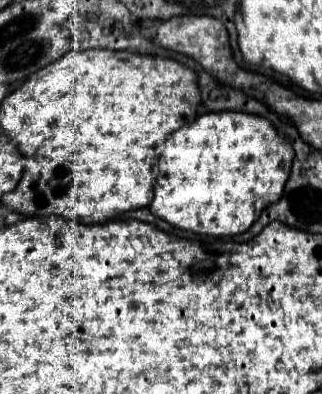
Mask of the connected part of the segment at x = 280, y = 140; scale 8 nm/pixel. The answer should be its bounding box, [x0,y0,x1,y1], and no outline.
[150,112,294,236]

